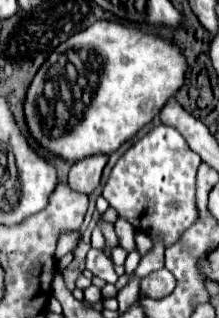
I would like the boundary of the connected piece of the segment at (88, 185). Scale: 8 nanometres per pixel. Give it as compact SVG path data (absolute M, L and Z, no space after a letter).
M92 155L92 157L84 157L76 161L70 169L68 185L74 191L90 195L100 183L100 175L102 175L106 161L108 161L108 155Z

